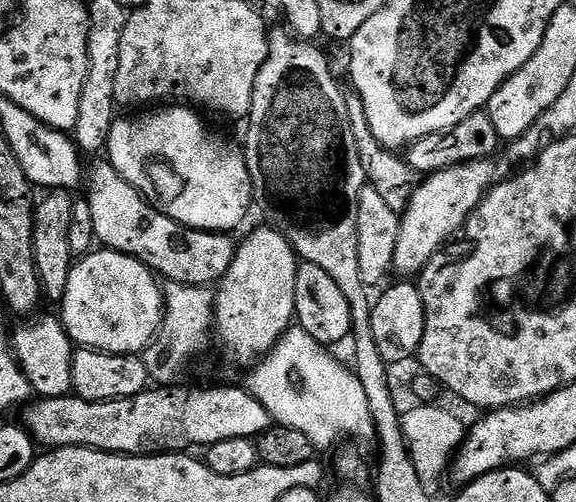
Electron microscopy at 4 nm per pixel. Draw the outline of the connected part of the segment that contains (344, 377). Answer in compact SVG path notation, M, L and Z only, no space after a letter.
M292 325L290 330L286 330L281 337L279 337L279 343L277 343L272 350L267 353L264 358L260 358L258 362L254 363L250 367L247 382L245 381L246 389L250 390L253 396L257 396L257 400L261 400L261 404L265 404L265 408L269 412L272 423L288 426L289 428L297 428L297 432L305 432L305 436L309 436L309 440L315 446L316 451L323 452L330 446L338 447L344 440L342 438L369 438L369 440L375 438L375 425L373 424L373 416L369 412L369 400L365 397L365 388L361 388L361 380L350 369L347 370L334 358L332 351L328 347L323 346L317 340L313 340L313 336L309 336L309 332L305 332L299 325Z

